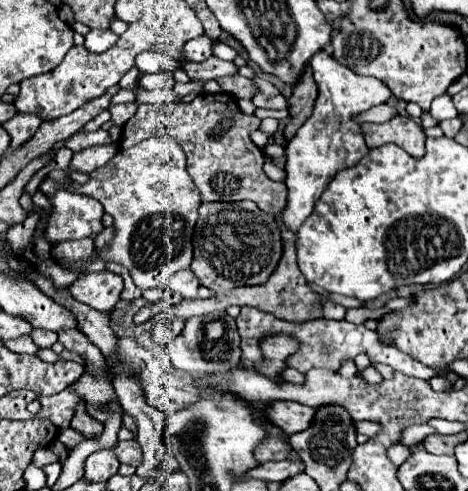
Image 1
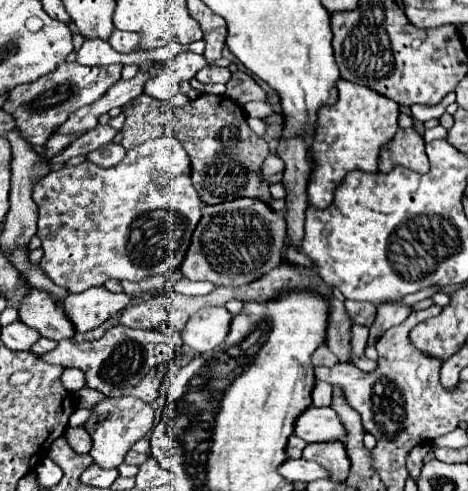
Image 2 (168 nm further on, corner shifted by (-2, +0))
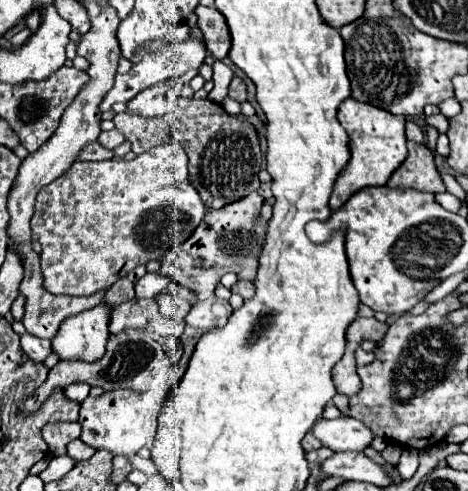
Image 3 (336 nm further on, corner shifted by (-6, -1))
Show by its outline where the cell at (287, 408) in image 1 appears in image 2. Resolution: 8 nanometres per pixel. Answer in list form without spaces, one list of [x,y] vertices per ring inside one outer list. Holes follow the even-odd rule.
[[[309,407],[295,423],[297,437],[307,443],[345,441],[347,431],[331,407]]]

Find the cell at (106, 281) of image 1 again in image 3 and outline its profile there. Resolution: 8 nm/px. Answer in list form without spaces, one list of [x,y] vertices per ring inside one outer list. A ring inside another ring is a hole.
[[[103,302],[63,320],[53,338],[53,350],[59,358],[81,358],[87,362],[99,360],[105,354],[105,342],[109,338],[107,320],[111,318],[111,308],[111,304]]]

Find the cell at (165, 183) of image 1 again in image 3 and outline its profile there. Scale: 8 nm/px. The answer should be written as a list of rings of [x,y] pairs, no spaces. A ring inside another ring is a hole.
[[[167,142],[161,146],[155,146],[139,156],[135,156],[131,162],[125,160],[99,160],[99,162],[73,162],[71,168],[59,176],[55,182],[43,186],[37,194],[37,202],[35,202],[35,212],[33,212],[33,222],[31,228],[37,236],[37,240],[43,246],[41,252],[41,272],[45,276],[45,288],[51,294],[69,294],[69,296],[91,296],[99,290],[107,290],[111,284],[115,284],[119,278],[125,278],[131,270],[135,270],[137,266],[145,266],[151,260],[161,260],[173,246],[183,244],[199,226],[199,222],[203,220],[207,208],[203,206],[203,200],[199,200],[199,194],[195,192],[195,188],[189,184],[187,178],[187,154],[183,150],[183,146],[179,142]]]

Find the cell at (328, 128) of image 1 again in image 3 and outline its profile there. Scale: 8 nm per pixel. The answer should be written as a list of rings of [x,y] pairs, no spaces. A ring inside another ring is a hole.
[[[349,96],[339,106],[339,122],[343,128],[347,128],[351,158],[343,168],[343,172],[337,176],[337,182],[329,200],[331,210],[341,208],[341,204],[345,204],[345,200],[361,188],[385,184],[391,172],[407,158],[405,116],[395,116],[383,108],[375,108],[373,104],[359,102],[353,96]]]

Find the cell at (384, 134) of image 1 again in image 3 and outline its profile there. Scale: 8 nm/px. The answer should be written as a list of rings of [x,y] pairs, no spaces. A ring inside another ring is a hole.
[[[413,140],[407,142],[409,154],[405,162],[391,174],[389,186],[393,188],[417,188],[427,192],[445,192],[445,184],[437,172],[433,162],[433,154],[425,144],[417,144]]]

